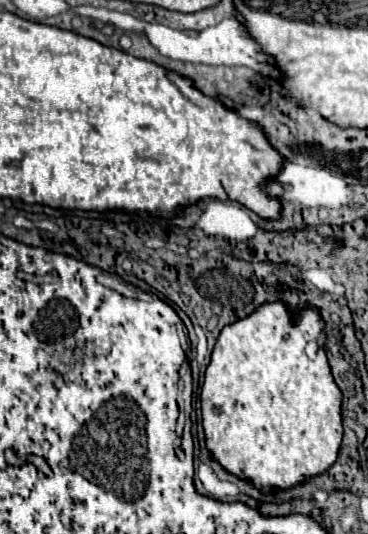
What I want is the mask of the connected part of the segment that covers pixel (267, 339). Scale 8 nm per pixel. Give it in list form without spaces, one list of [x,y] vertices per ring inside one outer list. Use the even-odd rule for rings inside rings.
[[[276,300],[276,302],[266,302],[262,306],[258,306],[252,314],[248,314],[246,318],[242,320],[236,320],[234,324],[228,324],[222,328],[218,340],[216,340],[216,346],[212,350],[212,360],[206,368],[206,380],[204,380],[204,386],[202,386],[202,394],[200,394],[200,404],[202,404],[202,424],[204,424],[204,432],[206,432],[206,446],[208,450],[212,452],[212,456],[232,474],[236,476],[242,476],[246,480],[252,480],[254,486],[262,492],[274,492],[274,490],[286,490],[286,488],[292,488],[300,482],[304,482],[308,476],[314,476],[314,474],[322,474],[326,472],[334,462],[336,462],[336,456],[338,456],[338,448],[340,448],[340,442],[342,442],[342,392],[338,388],[338,384],[334,382],[332,378],[332,372],[330,372],[330,366],[328,366],[328,358],[326,358],[326,348],[324,348],[324,342],[326,342],[326,334],[322,330],[322,322],[320,322],[320,310],[316,306],[304,306],[304,308],[298,308],[296,312],[292,312],[282,300]],[[308,340],[318,340],[320,344],[320,350],[318,350],[318,358],[310,360],[306,358],[306,344]]]

